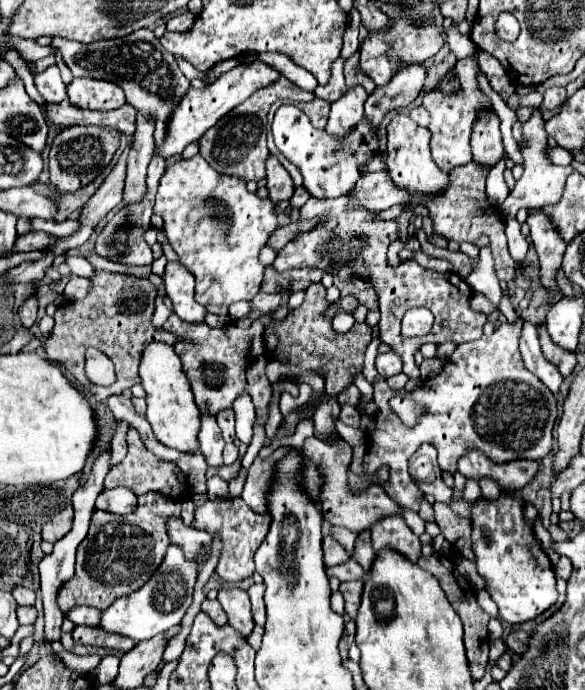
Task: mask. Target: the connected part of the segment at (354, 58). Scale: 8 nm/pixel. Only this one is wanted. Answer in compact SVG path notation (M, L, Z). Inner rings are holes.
M354 52L354 54L346 60L346 64L344 64L344 76L346 76L346 84L348 84L348 86L360 84L360 86L366 88L368 94L376 88L374 80L370 80L370 78L360 70L360 64L358 64L358 52Z

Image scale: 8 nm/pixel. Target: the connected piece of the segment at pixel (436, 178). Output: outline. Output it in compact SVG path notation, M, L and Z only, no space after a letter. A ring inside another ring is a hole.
M396 114L388 124L388 150L386 150L386 164L392 180L406 188L414 196L434 196L440 192L442 186L448 184L448 174L444 174L434 160L430 158L430 132L418 126L410 116Z

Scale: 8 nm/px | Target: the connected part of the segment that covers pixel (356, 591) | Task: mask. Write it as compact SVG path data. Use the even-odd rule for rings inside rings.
M362 580L356 582L344 582L340 584L340 592L346 600L346 614L354 620L358 606L360 606L360 594L362 594Z

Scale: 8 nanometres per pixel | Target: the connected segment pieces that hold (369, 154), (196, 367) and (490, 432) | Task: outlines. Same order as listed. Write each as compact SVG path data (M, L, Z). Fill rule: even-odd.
M284 104L276 110L272 122L272 136L276 148L302 172L304 188L316 198L334 198L346 194L362 176L362 168L372 158L380 158L380 138L372 130L370 118L362 118L348 136L336 138L326 130L318 130L310 124L308 116L294 104Z
M260 292L252 300L252 304L254 304L254 312L248 318L230 322L224 328L210 328L208 324L186 324L178 316L170 314L170 318L164 322L162 330L182 336L180 340L176 340L174 350L182 360L182 366L184 366L184 372L194 390L198 408L206 408L206 410L218 414L220 410L230 408L236 396L246 392L252 396L256 412L266 422L272 386L264 374L268 356L266 356L266 346L262 342L262 326L260 326L258 318L280 306L280 294L262 294ZM252 340L254 340L254 360L250 356Z
M518 316L516 322L500 324L490 336L460 344L444 362L444 370L424 380L412 394L390 390L386 380L374 384L374 402L380 414L376 416L376 430L368 442L364 470L366 474L374 474L380 466L390 466L390 480L384 484L384 490L396 504L418 512L418 504L424 499L423 492L408 474L408 458L424 442L438 448L440 468L450 474L456 472L456 460L468 448L486 452L494 462L520 458L542 460L552 450L552 428L558 418L558 402L542 380L528 372L522 362L518 350L522 324ZM402 394L424 406L424 414L414 426L406 426L390 408L390 400Z

